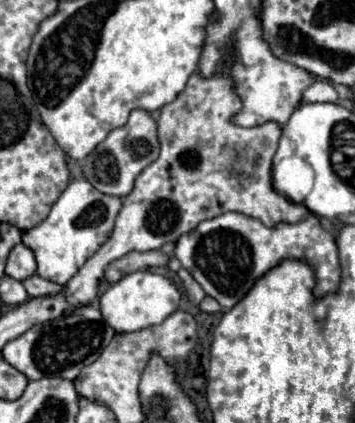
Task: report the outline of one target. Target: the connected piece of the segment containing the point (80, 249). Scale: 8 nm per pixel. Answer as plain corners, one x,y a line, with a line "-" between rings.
71,178
59,200
53,204
49,216
39,226
23,232
23,244
35,254
37,276
57,284
69,282
113,232
121,204
121,198
101,194
85,178

